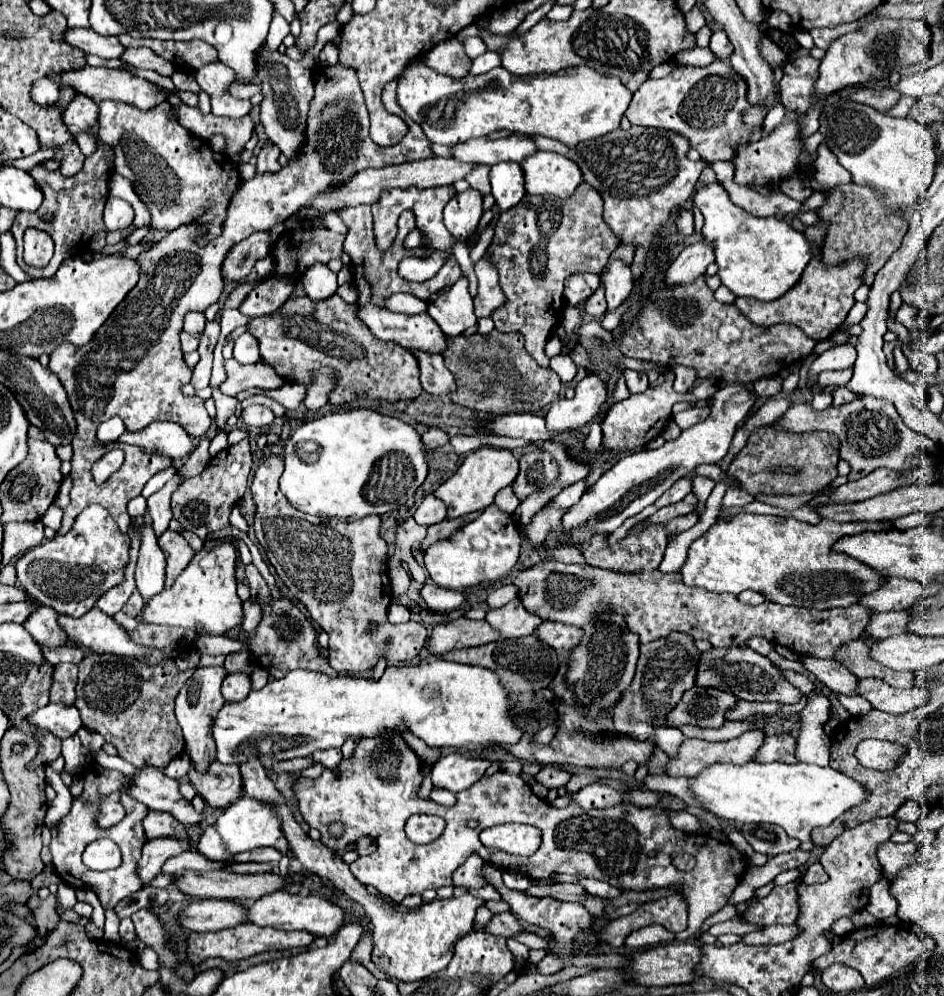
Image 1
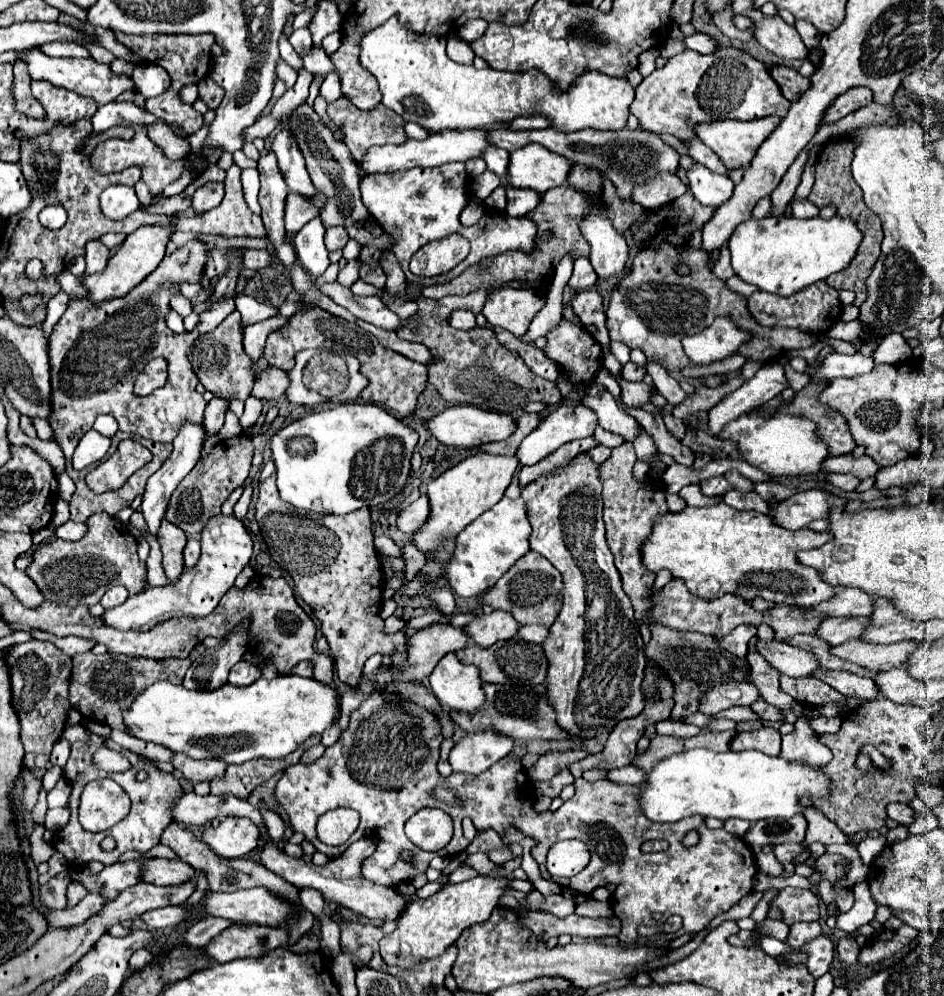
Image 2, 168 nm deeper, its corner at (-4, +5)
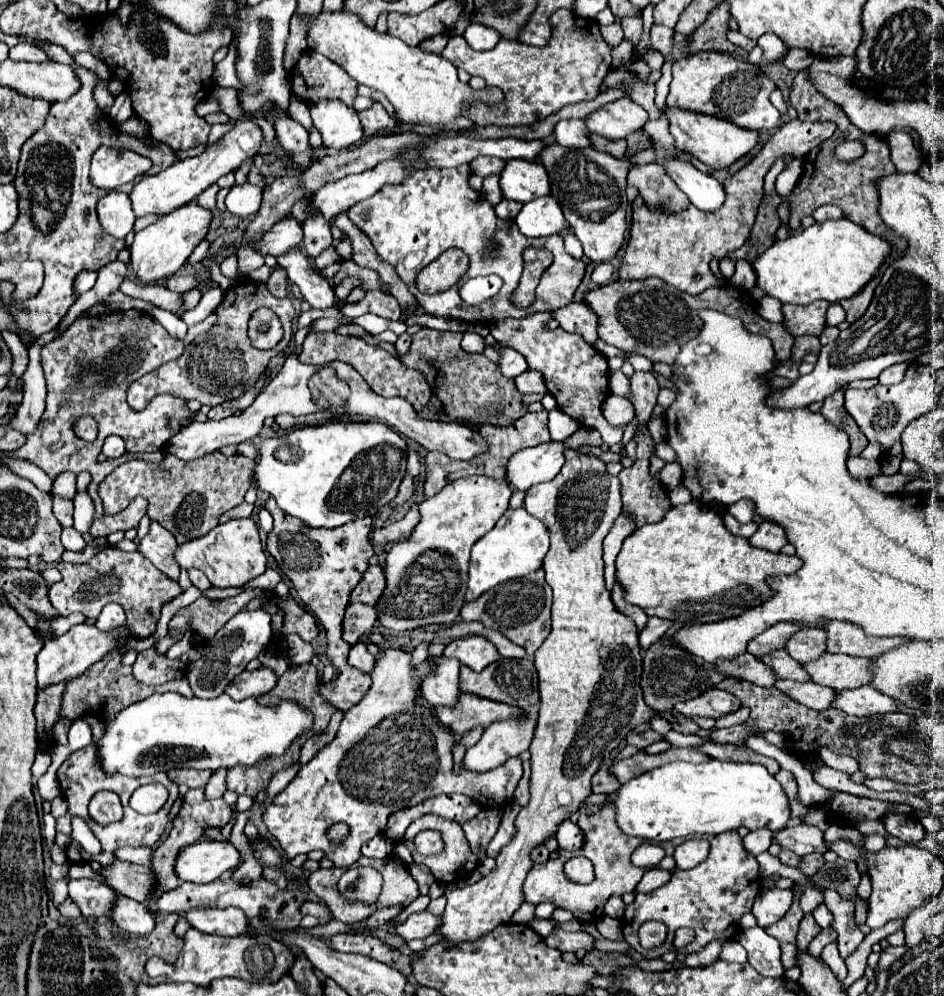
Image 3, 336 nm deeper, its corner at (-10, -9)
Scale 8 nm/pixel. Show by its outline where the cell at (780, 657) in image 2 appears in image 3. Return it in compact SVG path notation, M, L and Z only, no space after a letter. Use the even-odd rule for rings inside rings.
M749 652L739 654L739 658L731 658L727 662L715 662L713 666L725 676L731 676L737 680L747 680L747 682L753 682L757 686L769 688L777 680L777 676L771 672L771 668L767 668L763 662L759 662Z

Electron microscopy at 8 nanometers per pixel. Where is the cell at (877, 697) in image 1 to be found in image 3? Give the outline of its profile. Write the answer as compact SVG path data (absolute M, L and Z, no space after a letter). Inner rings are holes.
M775 680L775 688L787 694L791 700L813 708L813 710L827 710L831 708L831 700L837 696L837 690L827 686L819 686L813 682L795 682L795 680Z

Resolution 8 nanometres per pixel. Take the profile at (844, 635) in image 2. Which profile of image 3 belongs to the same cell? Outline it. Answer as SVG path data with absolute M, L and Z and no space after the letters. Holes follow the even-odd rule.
M803 626L789 638L789 642L785 642L783 650L787 650L787 654L791 654L791 658L801 664L819 658L825 654L825 630Z

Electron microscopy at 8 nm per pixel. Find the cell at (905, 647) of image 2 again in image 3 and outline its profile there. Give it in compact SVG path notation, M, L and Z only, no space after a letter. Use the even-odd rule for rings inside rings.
M823 654L817 660L803 664L811 682L835 690L859 688L869 682L871 670L867 658L851 658L847 654Z

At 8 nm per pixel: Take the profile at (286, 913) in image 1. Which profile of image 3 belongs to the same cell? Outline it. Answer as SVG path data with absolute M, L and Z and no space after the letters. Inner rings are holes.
M203 908L189 910L183 916L191 928L217 936L239 936L247 928L247 918L239 908Z

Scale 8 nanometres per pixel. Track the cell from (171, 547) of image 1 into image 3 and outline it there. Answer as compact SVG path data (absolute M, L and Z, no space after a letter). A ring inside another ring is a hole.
M151 522L149 532L145 534L145 538L139 540L137 550L145 558L149 558L157 570L161 570L171 580L177 580L179 564L173 558L175 546L177 546L175 538L171 538L171 534L167 534L167 530L163 530L163 526L159 526L159 522Z

